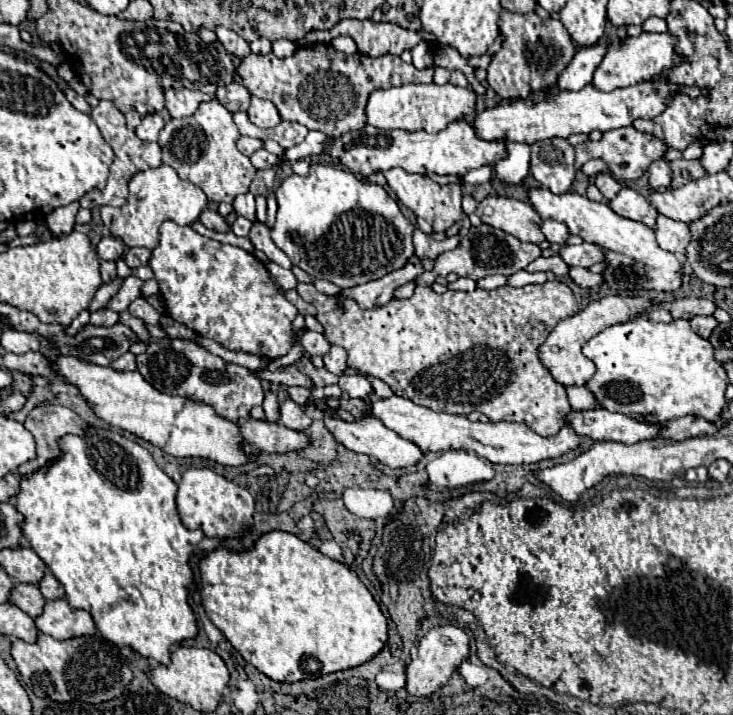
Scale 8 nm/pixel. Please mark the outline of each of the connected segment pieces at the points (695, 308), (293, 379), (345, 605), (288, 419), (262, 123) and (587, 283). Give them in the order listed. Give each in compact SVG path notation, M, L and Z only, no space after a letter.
M681 298L681 300L673 300L671 302L671 316L683 318L683 320L691 320L697 314L703 316L713 316L715 314L715 304L711 300L703 300L703 298Z
M283 366L283 368L277 368L273 372L269 368L263 368L263 370L255 370L255 376L261 378L261 380L267 380L267 382L273 382L273 384L307 386L307 388L311 388L311 378L301 374L297 370L297 366Z
M273 530L263 534L253 550L209 552L201 564L201 598L209 620L223 632L239 654L275 682L299 682L347 670L369 662L387 644L387 618L379 604L345 564L323 556L295 534Z
M291 398L285 400L281 404L281 424L291 428L291 430L305 430L307 426L311 426L311 418L305 414L305 410L295 404Z
M251 96L251 106L249 106L247 114L249 114L249 120L259 128L273 128L281 122L279 112L275 110L275 104L255 98L255 96Z
M581 266L571 268L569 274L571 274L571 278L573 278L579 286L583 286L583 288L593 288L593 286L597 286L597 284L603 282L603 276L601 276L601 274L595 274L595 272L591 272L591 270L587 270L587 268L581 268Z

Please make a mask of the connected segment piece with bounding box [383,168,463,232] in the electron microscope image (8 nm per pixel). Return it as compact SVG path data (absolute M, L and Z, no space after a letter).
M391 168L383 172L387 178L387 184L391 188L391 192L401 200L401 204L405 204L409 210L413 210L419 218L425 218L435 232L445 232L449 230L463 214L461 210L461 186L459 184L445 184L439 186L435 182L431 182L429 178L421 176L421 174L409 174L403 168Z

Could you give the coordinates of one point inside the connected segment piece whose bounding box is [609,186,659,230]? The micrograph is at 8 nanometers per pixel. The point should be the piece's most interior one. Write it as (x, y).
(628, 203)

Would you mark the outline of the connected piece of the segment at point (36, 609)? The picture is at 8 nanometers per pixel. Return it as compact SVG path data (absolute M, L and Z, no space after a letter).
M15 584L9 596L9 602L21 608L23 612L27 612L31 618L37 618L45 606L45 598L41 596L39 586L35 584Z

